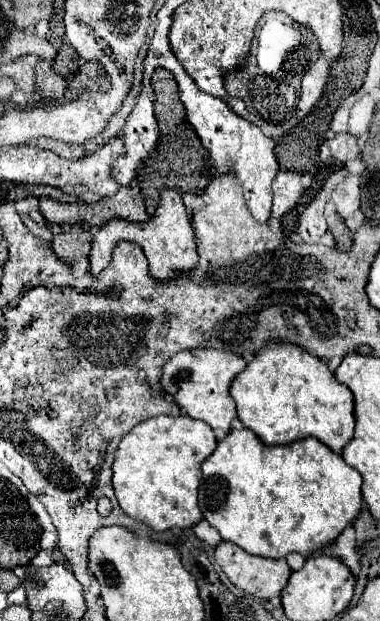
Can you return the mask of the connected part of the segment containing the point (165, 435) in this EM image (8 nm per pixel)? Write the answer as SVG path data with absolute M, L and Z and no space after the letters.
M157 416L123 436L113 462L113 488L121 510L145 526L163 532L173 526L191 528L203 514L197 504L201 462L217 446L213 430L191 416Z

